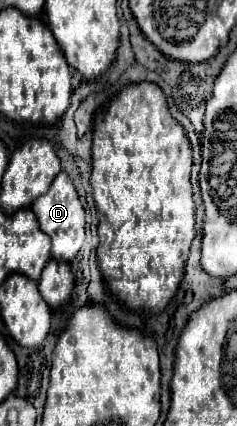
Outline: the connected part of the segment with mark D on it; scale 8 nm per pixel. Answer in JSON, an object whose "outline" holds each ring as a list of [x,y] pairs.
{"outline":[[[60,171],[58,179],[54,179],[54,183],[50,185],[50,191],[32,203],[32,211],[38,219],[40,229],[52,239],[52,259],[70,263],[84,241],[84,209],[72,185],[72,179],[64,171]]]}

